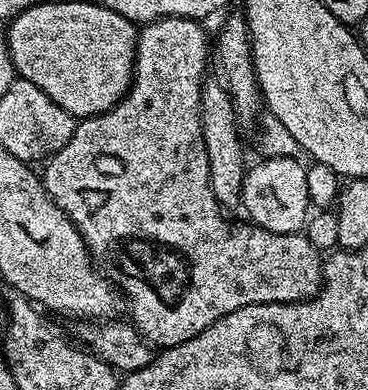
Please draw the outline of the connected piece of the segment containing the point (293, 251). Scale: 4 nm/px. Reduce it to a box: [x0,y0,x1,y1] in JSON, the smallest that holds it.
[44,17,324,349]

